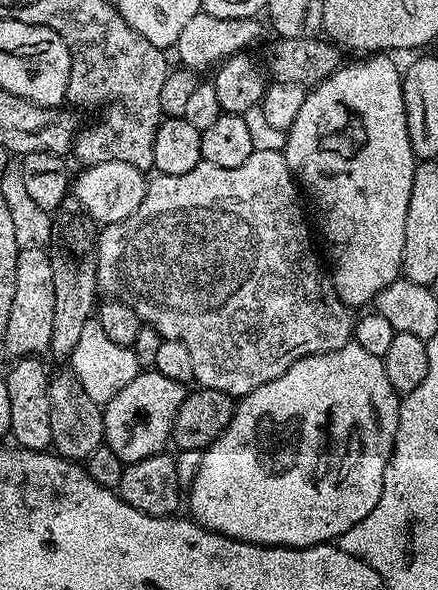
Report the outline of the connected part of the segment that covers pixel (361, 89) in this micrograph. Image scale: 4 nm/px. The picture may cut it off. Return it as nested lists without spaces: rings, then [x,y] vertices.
[[[354,58],[354,61],[349,64],[349,62],[343,63],[337,70],[334,71],[333,76],[330,76],[326,83],[315,84],[313,88],[309,89],[304,98],[304,106],[300,106],[300,114],[296,114],[296,122],[290,127],[290,131],[286,133],[286,146],[284,149],[284,155],[290,171],[294,173],[294,179],[300,185],[301,191],[305,193],[308,197],[309,207],[312,209],[312,220],[316,225],[317,235],[320,237],[322,235],[322,240],[326,243],[326,252],[330,255],[330,264],[328,260],[328,272],[329,278],[334,283],[334,289],[339,298],[341,298],[344,303],[346,303],[347,308],[351,310],[362,310],[367,306],[373,305],[377,301],[378,296],[385,288],[389,286],[394,280],[399,279],[400,273],[402,271],[402,260],[401,256],[404,254],[404,226],[405,226],[405,212],[406,212],[406,199],[412,194],[414,170],[416,167],[416,157],[414,151],[412,150],[412,142],[406,139],[406,115],[404,114],[404,94],[400,91],[400,68],[397,68],[393,64],[393,59],[390,58]]]

